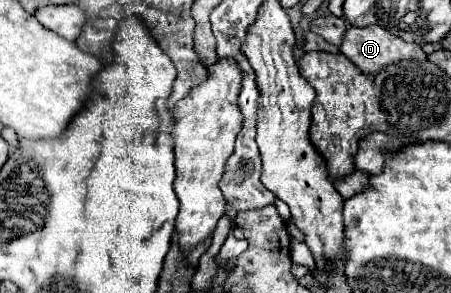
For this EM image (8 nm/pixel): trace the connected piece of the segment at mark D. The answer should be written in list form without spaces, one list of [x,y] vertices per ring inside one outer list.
[[[371,25],[371,27],[349,27],[347,35],[343,37],[343,45],[339,47],[339,51],[365,75],[375,75],[381,69],[385,69],[391,63],[397,63],[401,59],[413,59],[413,61],[425,61],[427,55],[421,51],[421,47],[417,43],[407,43],[395,35],[391,35],[387,29],[379,27],[379,25]]]

